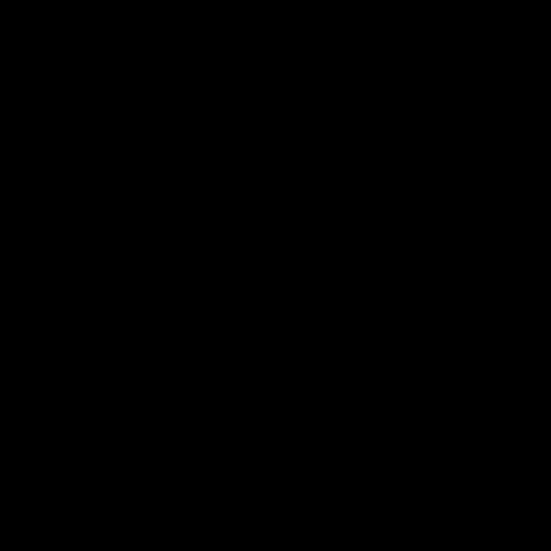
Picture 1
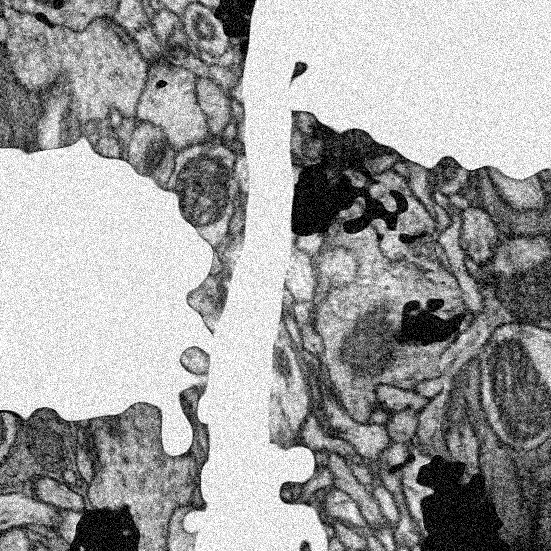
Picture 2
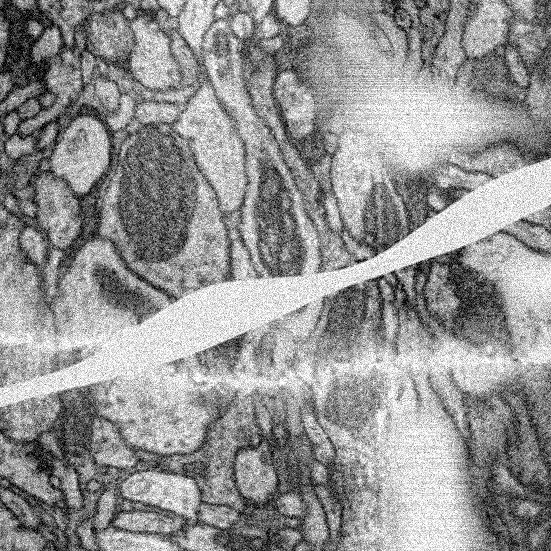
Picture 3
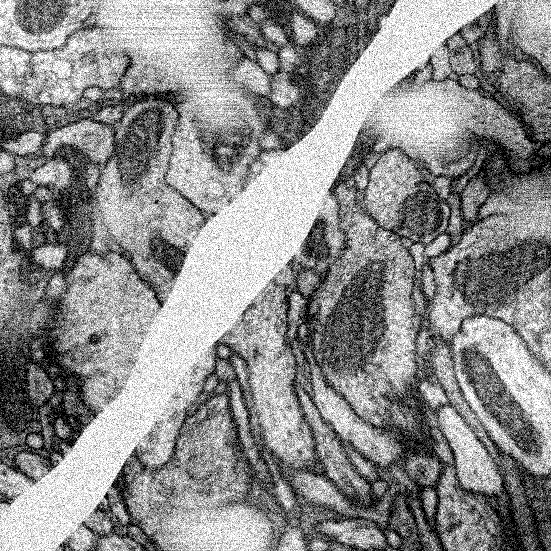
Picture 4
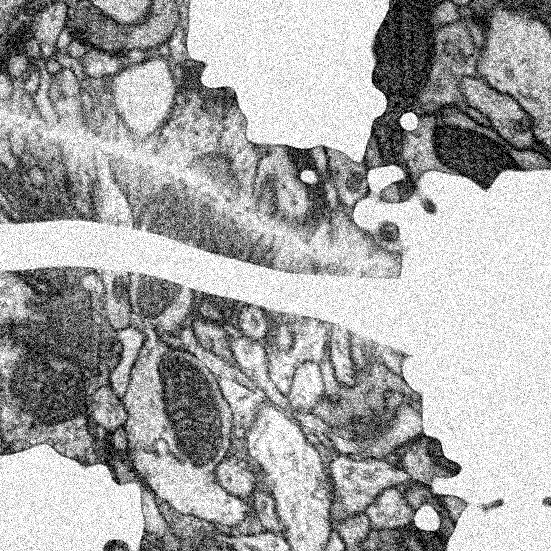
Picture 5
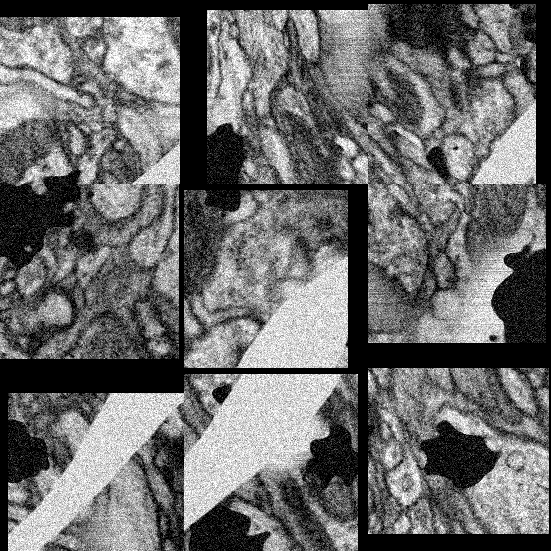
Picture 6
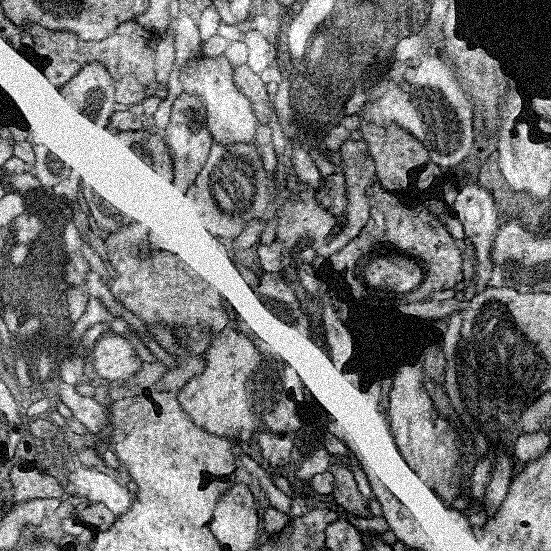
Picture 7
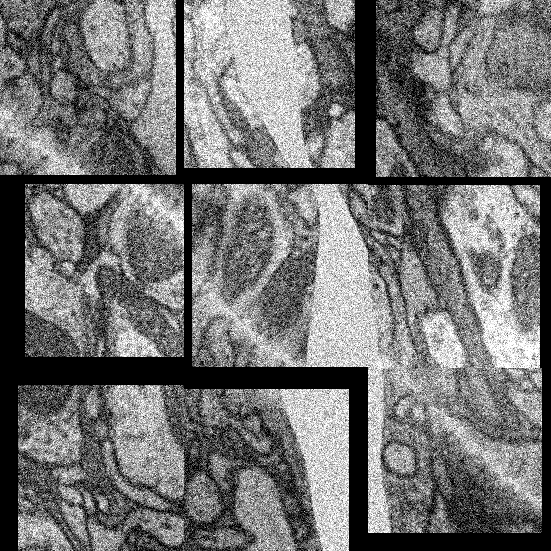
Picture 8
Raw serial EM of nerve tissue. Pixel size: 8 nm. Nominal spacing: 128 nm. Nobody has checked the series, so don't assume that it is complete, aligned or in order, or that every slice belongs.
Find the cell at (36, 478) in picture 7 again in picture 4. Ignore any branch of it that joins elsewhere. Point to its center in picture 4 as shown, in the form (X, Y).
(36, 467)

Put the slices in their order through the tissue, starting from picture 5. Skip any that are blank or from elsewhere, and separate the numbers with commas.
5, 6, 8, 3, 4, 2, 7

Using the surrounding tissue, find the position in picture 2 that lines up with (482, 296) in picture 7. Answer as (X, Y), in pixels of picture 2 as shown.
(500, 332)

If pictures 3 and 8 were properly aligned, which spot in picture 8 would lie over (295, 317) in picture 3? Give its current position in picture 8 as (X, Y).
(249, 274)

